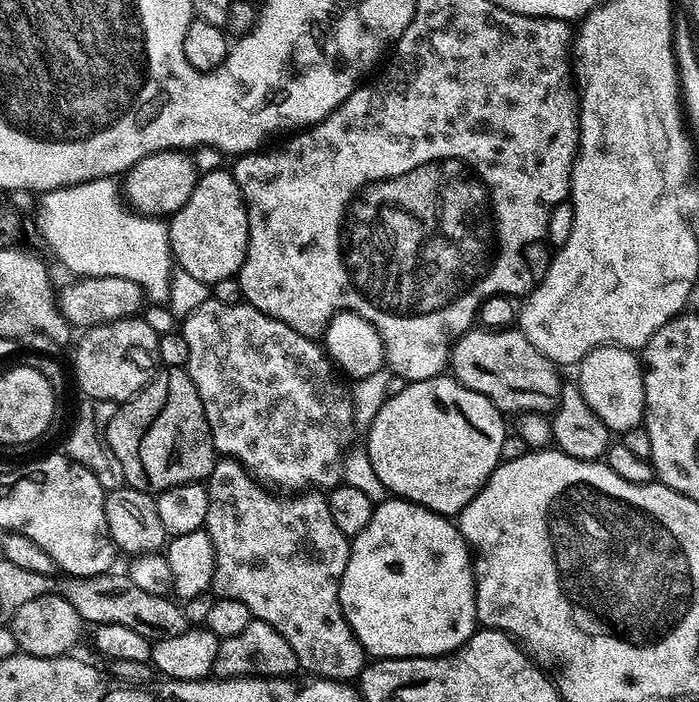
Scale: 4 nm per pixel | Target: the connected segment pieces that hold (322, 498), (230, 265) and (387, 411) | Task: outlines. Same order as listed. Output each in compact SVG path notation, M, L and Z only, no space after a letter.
M227 458L217 459L214 470L208 475L206 487L208 489L208 497L210 498L210 510L206 514L204 528L208 533L210 542L214 546L214 578L212 579L211 587L213 595L216 598L238 598L238 602L246 602L246 606L250 606L255 619L274 626L274 630L278 630L278 634L282 634L282 638L286 638L286 642L290 642L290 647L293 648L294 654L298 658L300 668L305 673L314 676L324 676L328 680L355 681L364 670L366 653L364 647L358 642L358 638L350 630L350 626L340 609L340 579L346 570L350 540L349 537L342 534L342 530L338 530L338 526L334 523L334 518L330 518L330 510L328 509L325 493L320 490L304 490L299 494L278 494L282 496L275 496L272 493L275 491L265 487L244 465L236 460Z
M231 171L203 173L190 198L172 213L167 225L173 261L206 285L233 279L248 256L248 207Z
M451 375L413 380L405 383L400 392L389 395L372 423L367 425L366 451L374 466L374 474L382 478L382 486L393 497L421 504L440 516L456 518L502 463L500 455L506 435L503 419L505 417L492 405L490 398L462 386Z

